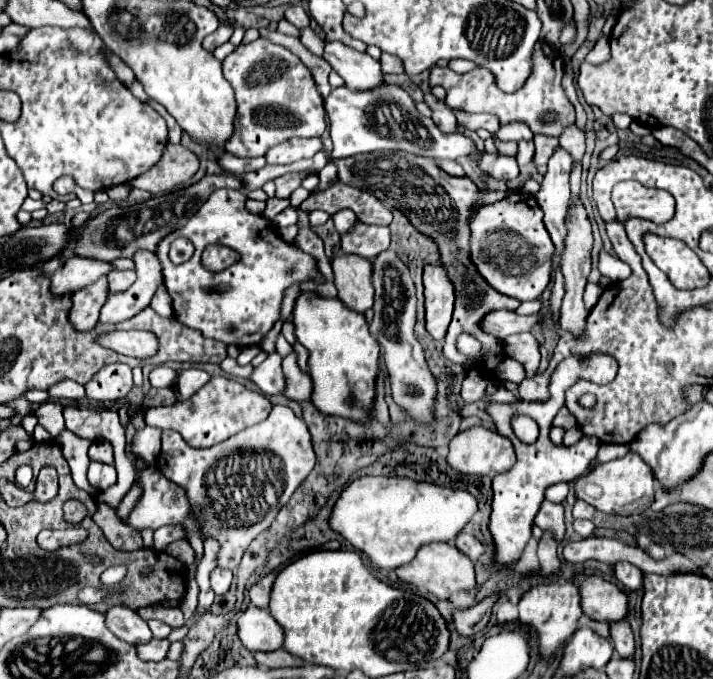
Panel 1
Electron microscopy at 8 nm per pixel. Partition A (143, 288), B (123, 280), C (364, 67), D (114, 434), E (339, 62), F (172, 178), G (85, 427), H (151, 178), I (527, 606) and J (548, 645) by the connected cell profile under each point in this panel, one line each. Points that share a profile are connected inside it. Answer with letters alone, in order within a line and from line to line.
A
B
C E
D G
F H
I J

